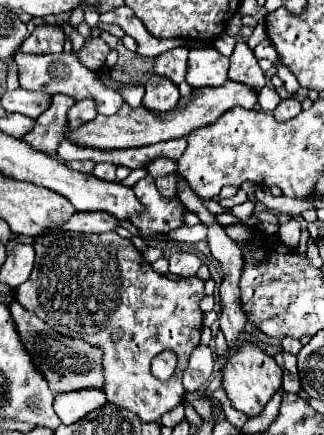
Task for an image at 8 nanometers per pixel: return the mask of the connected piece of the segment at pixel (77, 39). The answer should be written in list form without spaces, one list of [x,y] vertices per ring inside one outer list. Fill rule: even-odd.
[[[69,24],[62,25],[65,34],[67,34],[72,42],[73,51],[77,53],[81,50],[85,43],[85,39],[79,34],[76,29],[72,29]]]

